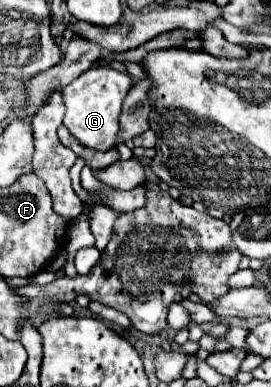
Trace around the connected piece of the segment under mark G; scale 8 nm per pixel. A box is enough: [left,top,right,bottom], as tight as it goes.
[63,67,133,151]

